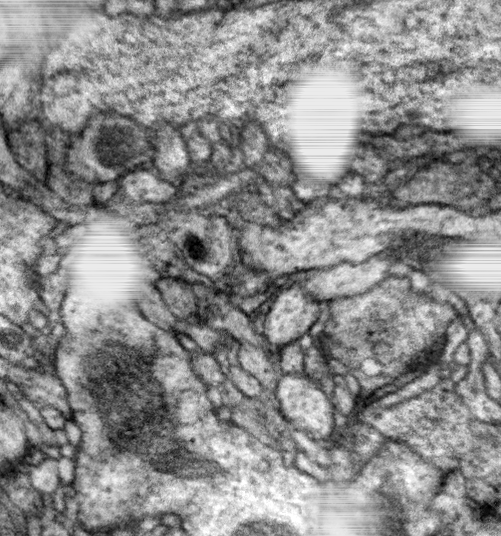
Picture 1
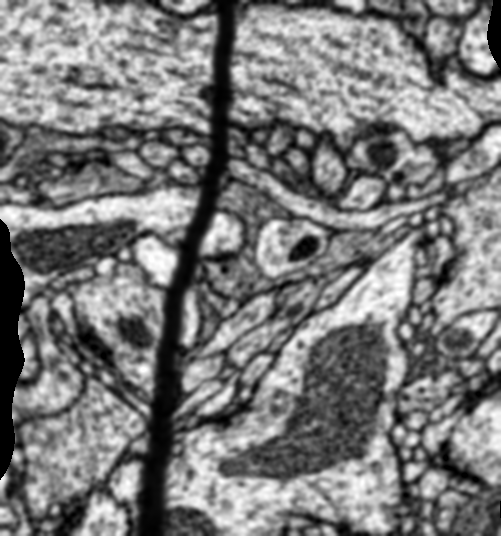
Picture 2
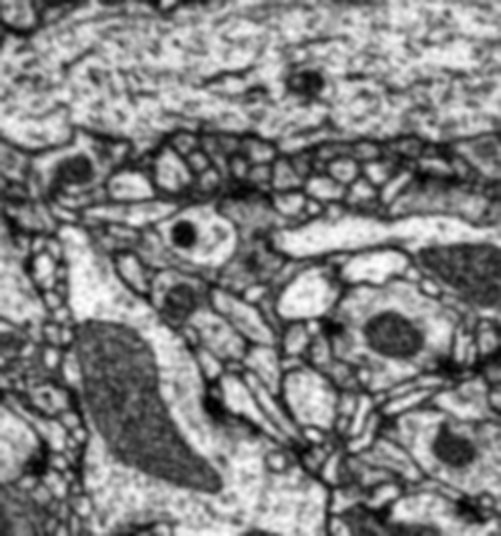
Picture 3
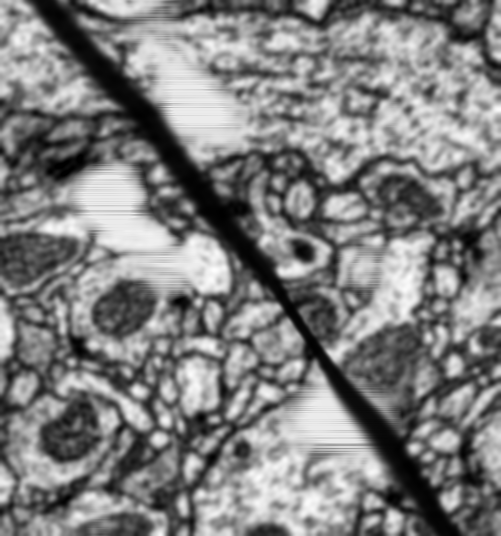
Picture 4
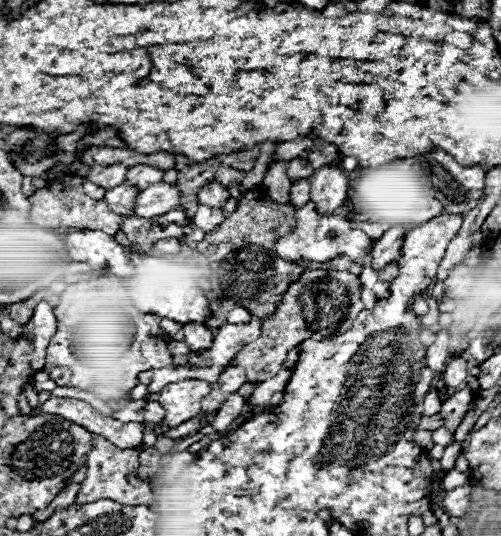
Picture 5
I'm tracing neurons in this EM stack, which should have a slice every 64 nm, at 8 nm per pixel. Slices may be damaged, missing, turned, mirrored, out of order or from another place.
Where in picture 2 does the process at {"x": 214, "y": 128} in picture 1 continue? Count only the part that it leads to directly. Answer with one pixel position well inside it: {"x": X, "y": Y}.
{"x": 282, "y": 137}

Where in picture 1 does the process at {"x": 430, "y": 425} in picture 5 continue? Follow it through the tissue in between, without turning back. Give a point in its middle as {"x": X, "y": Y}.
{"x": 56, "y": 421}

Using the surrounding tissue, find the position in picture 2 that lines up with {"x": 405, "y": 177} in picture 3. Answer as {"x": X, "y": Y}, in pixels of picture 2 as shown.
{"x": 125, "y": 163}

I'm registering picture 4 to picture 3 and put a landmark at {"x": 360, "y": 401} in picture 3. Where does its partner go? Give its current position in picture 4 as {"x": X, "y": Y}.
{"x": 153, "y": 380}

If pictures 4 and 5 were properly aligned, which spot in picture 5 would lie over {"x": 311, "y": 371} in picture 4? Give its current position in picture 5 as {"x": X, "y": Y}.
{"x": 298, "y": 379}

